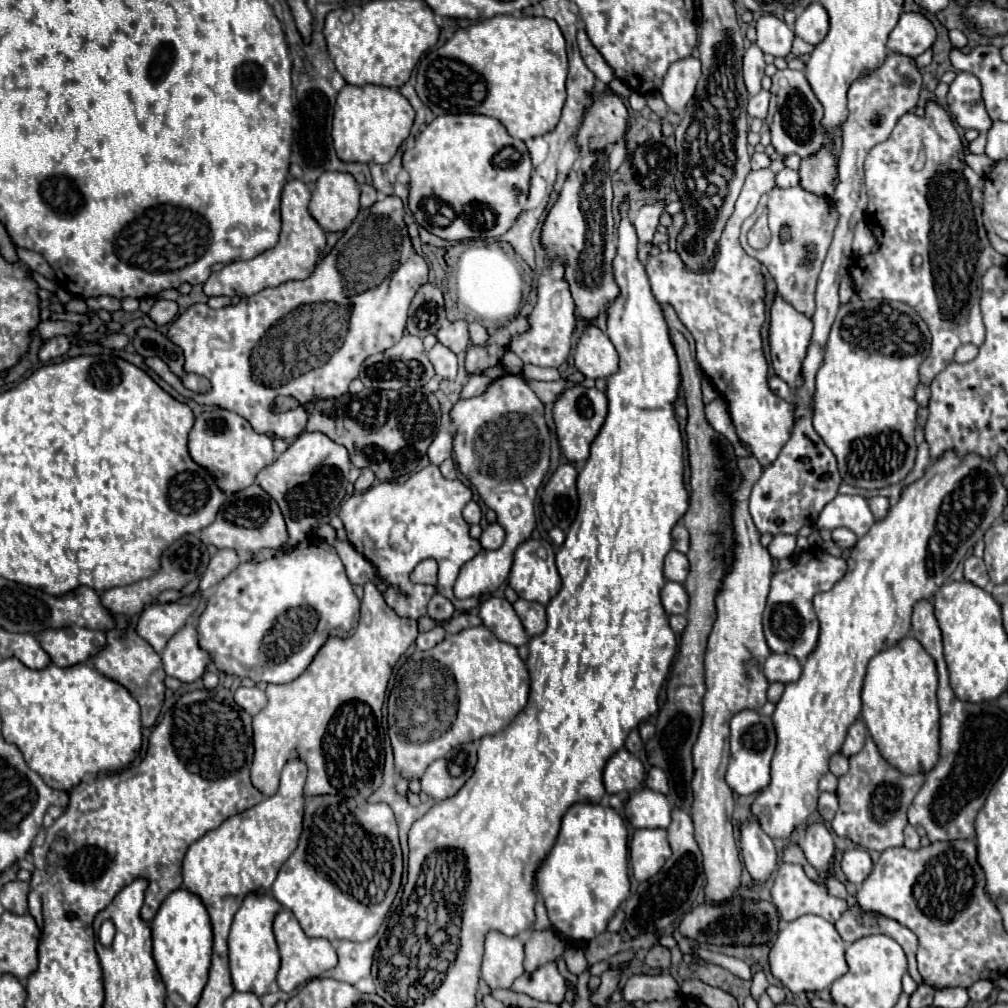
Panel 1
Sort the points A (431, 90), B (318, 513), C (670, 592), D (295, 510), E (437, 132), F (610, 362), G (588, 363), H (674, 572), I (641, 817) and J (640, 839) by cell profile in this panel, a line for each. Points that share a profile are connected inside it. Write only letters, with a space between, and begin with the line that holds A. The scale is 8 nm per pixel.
A
B D
C
E
F G
H
I
J

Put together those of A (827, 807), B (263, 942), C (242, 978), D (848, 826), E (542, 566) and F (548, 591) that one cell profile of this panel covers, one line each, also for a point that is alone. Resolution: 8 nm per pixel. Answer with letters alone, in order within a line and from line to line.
A
B C
D
E F

